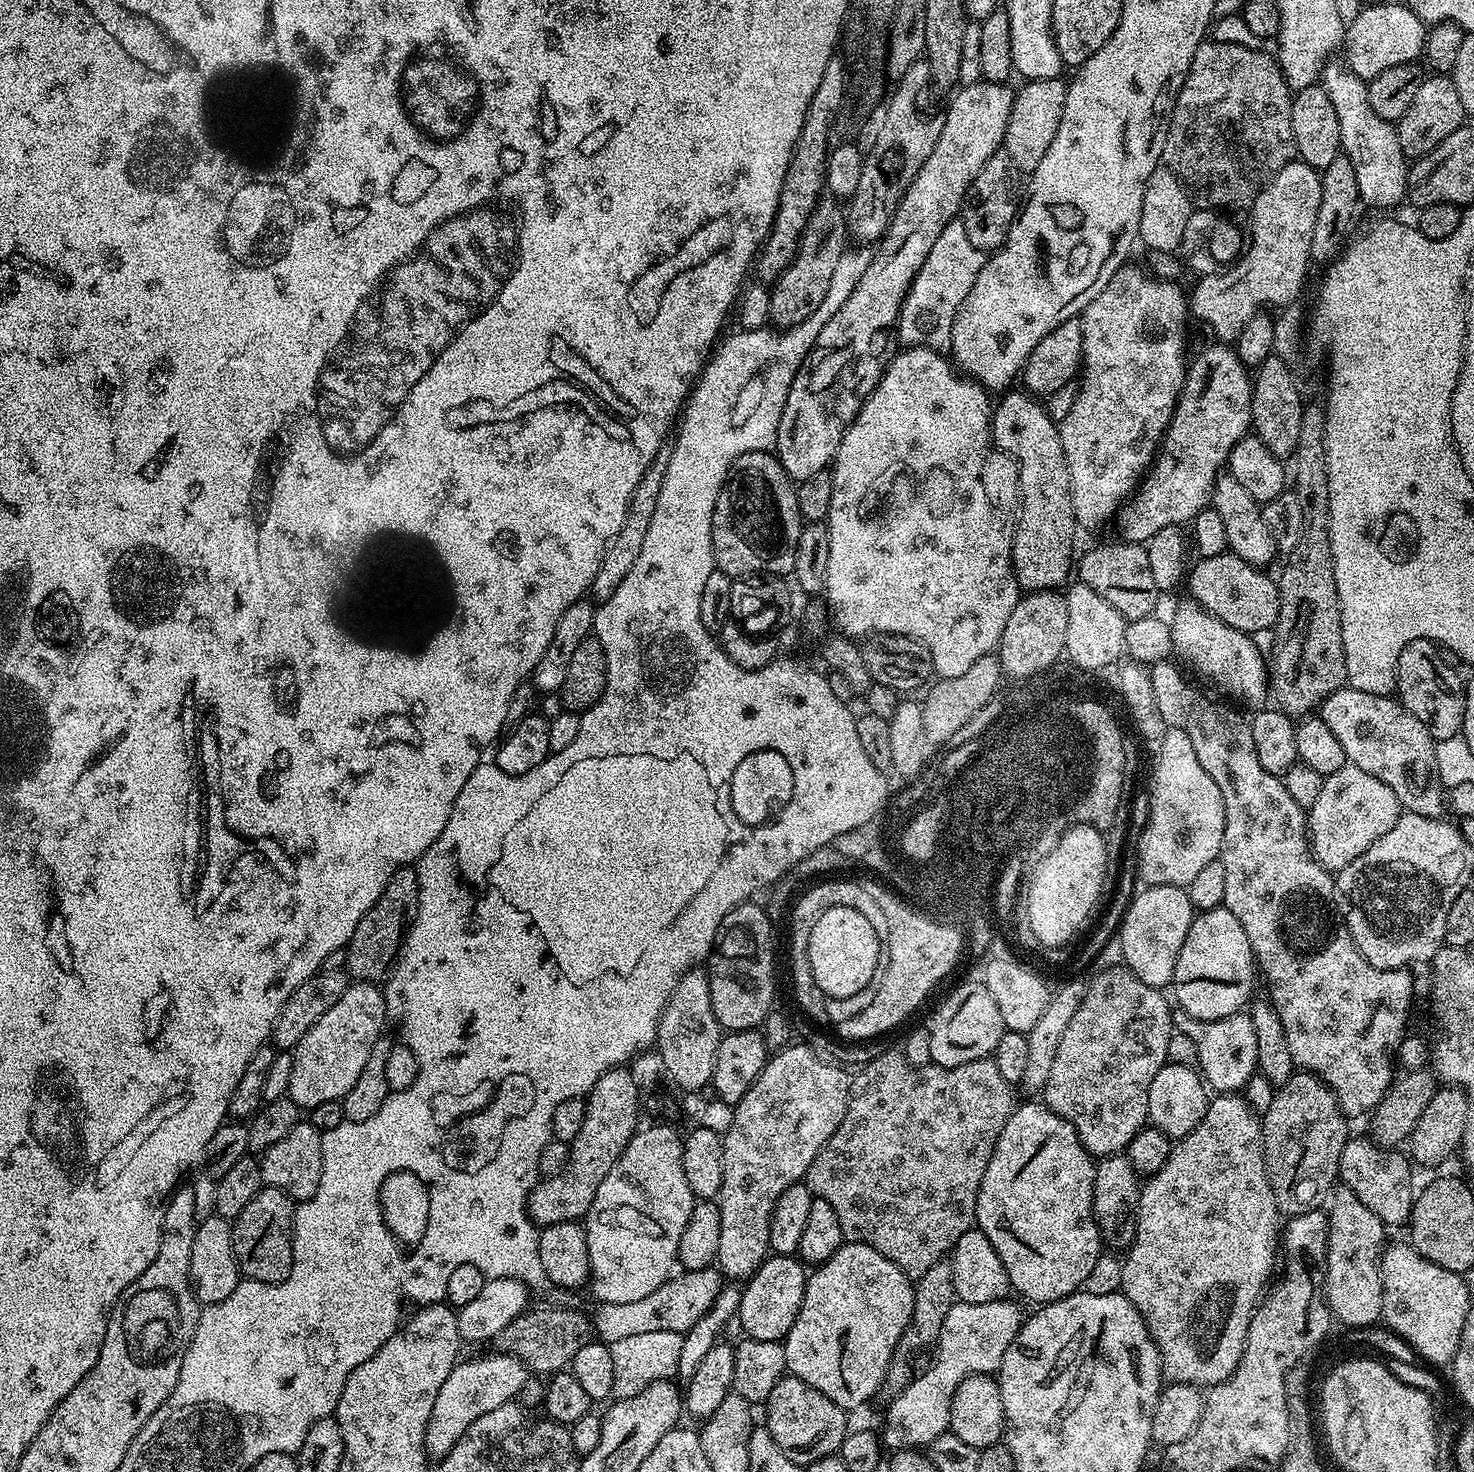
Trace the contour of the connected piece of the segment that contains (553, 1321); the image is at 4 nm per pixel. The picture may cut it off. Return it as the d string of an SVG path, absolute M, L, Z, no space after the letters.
M529 1307L506 1330L502 1330L494 1339L494 1344L499 1351L519 1356L525 1368L533 1373L545 1372L551 1374L571 1365L574 1354L582 1346L590 1343L594 1336L594 1324L582 1313L574 1308L536 1308Z

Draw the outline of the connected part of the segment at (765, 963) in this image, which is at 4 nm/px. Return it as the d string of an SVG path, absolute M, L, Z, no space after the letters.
M745 902L734 906L726 918L722 918L722 926L718 926L716 943L706 961L706 971L710 982L710 1006L714 1010L714 1018L718 1018L721 1029L728 1032L746 1032L756 1030L764 1023L769 1012L773 1011L772 999L776 996L776 964L772 961L772 928L774 921L768 917L767 911L756 902Z

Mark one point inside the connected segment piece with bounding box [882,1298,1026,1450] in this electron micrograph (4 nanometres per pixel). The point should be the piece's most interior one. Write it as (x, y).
(974, 1335)

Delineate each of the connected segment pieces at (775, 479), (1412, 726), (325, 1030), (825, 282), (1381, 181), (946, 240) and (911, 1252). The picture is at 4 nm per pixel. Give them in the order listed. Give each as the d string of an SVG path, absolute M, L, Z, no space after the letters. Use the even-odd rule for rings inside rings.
M772 452L742 454L728 471L728 478L718 494L718 502L712 511L712 559L715 567L733 578L757 574L783 577L796 567L801 527L802 517L798 510L796 484L780 465L779 458Z
M1345 686L1334 690L1334 694L1330 694L1321 702L1318 715L1322 722L1326 722L1326 726L1330 726L1334 738L1338 738L1338 743L1342 745L1344 751L1345 761L1358 766L1358 770L1366 770L1366 774L1374 774L1378 782L1386 782L1386 786L1394 790L1404 812L1437 818L1445 815L1446 792L1438 783L1437 777L1424 776L1420 780L1420 764L1432 764L1436 760L1437 741L1432 739L1430 730L1426 730L1426 726L1422 726L1422 722L1418 722L1418 718L1414 718L1414 714L1410 714L1410 710L1406 710L1399 699L1366 694L1357 688Z
M363 982L349 983L346 994L302 1034L302 1038L291 1049L292 1069L290 1070L290 1086L288 1087L287 1099L290 1099L302 1110L311 1110L314 1106L322 1106L322 1102L343 1101L344 1095L358 1082L358 1077L362 1075L362 1069L366 1067L366 1062L370 1058L370 1050L374 1050L374 1042L382 1038L380 1032L384 1028L386 1013L384 1010L384 993L375 984L365 984Z
M821 198L818 201L802 230L790 266L771 285L768 318L777 329L787 330L806 322L806 318L822 306L822 298L826 298L826 290L830 290L830 282L834 278L834 270L846 251L844 239L850 236L846 212L840 204L841 201L836 198Z
M1328 62L1322 73L1322 86L1330 94L1330 102L1334 102L1334 110L1338 110L1338 126L1340 127L1340 147L1343 155L1350 158L1354 166L1354 174L1358 174L1358 190L1360 199L1365 205L1373 204L1376 208L1392 208L1395 204L1404 204L1408 195L1409 161L1406 159L1402 146L1398 142L1398 134L1393 121L1378 118L1370 107L1368 86L1365 80L1358 78L1348 65L1343 62Z
M959 218L951 220L946 230L942 230L938 242L934 242L922 270L912 280L904 305L900 307L898 336L914 336L914 330L920 328L918 348L947 353L952 346L954 318L962 302L966 302L966 294L970 294L985 259L985 253L970 246L970 238L966 238L966 230Z
M889 1050L883 1052L874 1062L864 1065L851 1077L848 1089L848 1105L846 1114L834 1130L834 1134L826 1142L826 1146L820 1148L820 1152L814 1158L814 1162L808 1167L806 1183L813 1197L817 1200L830 1202L834 1206L834 1214L838 1214L838 1223L842 1225L842 1234L845 1241L850 1244L865 1244L878 1254L890 1258L902 1269L911 1281L918 1277L930 1266L937 1264L939 1260L945 1259L951 1253L952 1247L956 1244L966 1230L970 1230L976 1223L976 1199L978 1190L982 1186L982 1174L986 1174L986 1166L990 1162L990 1154L994 1154L994 1146L998 1142L998 1134L1002 1134L1002 1126L1006 1126L1006 1118L1010 1118L1014 1107L1012 1100L1013 1085L1002 1078L995 1059L985 1058L974 1062L962 1062L962 1066L947 1068L934 1063L913 1067L903 1051Z

